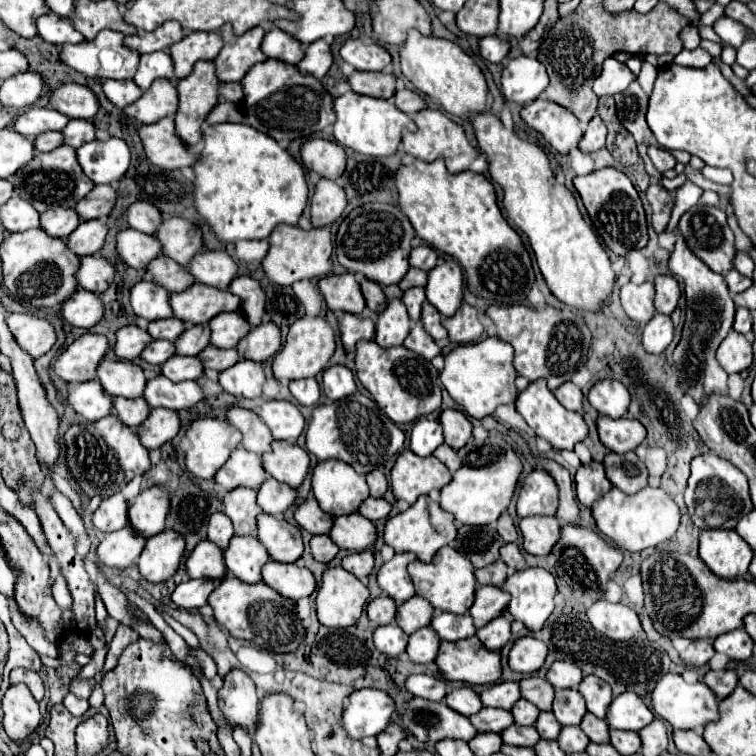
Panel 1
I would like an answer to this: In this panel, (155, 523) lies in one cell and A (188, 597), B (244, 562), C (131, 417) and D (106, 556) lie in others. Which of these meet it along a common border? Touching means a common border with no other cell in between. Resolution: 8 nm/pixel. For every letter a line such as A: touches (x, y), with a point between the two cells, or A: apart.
A: apart
B: apart
C: apart
D: touches (136, 531)

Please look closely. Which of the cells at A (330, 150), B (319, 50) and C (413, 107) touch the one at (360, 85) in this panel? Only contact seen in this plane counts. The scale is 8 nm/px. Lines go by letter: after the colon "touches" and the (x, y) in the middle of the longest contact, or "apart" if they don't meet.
A: apart
B: apart
C: touches (394, 94)

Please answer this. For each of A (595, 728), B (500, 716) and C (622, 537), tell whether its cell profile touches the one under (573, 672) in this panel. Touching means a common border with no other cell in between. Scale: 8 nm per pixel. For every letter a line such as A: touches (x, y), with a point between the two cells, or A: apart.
A: apart
B: apart
C: apart

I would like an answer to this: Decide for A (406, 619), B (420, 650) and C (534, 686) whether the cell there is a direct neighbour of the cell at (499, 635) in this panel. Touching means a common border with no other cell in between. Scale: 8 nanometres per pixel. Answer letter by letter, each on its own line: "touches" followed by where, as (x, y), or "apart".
A: apart
B: apart
C: apart

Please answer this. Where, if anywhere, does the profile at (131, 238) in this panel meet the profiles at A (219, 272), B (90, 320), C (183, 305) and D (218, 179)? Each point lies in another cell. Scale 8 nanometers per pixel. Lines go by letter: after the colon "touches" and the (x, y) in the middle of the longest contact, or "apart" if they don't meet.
A: apart
B: apart
C: apart
D: apart

